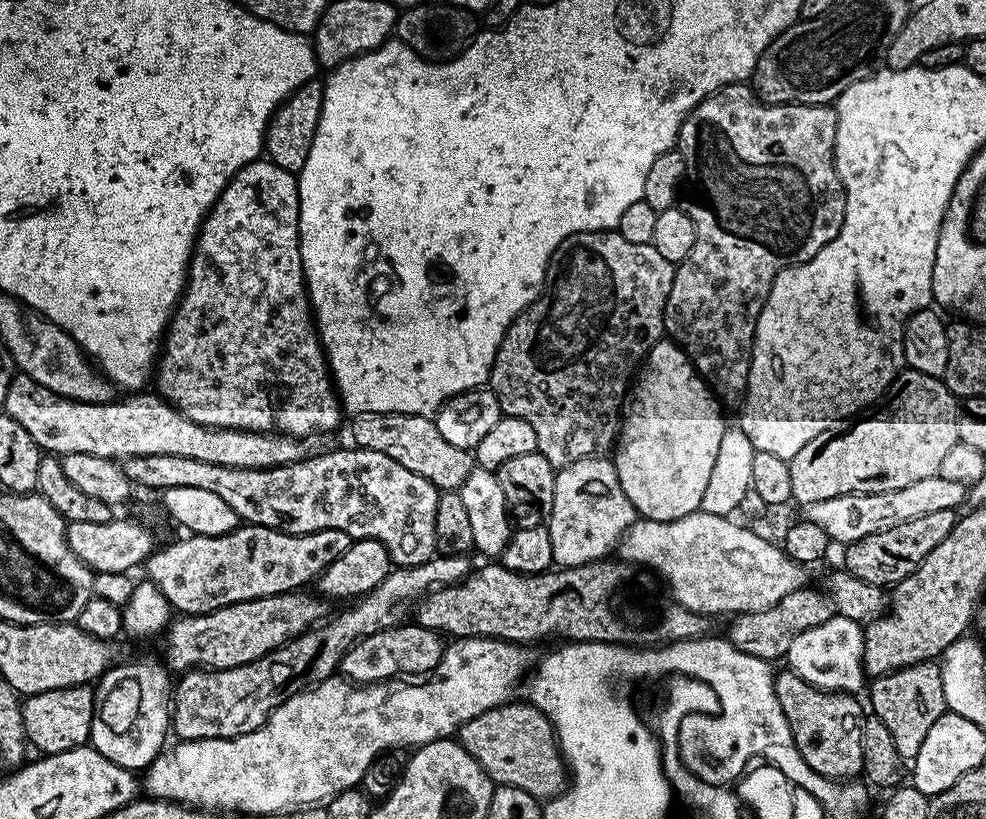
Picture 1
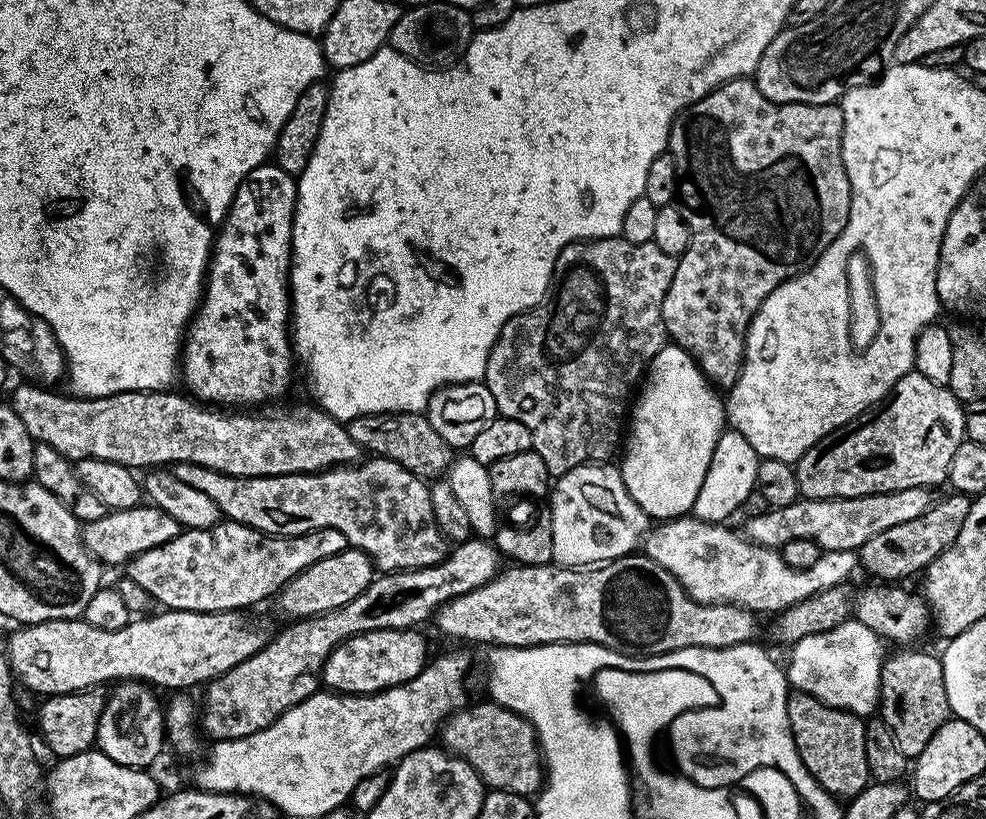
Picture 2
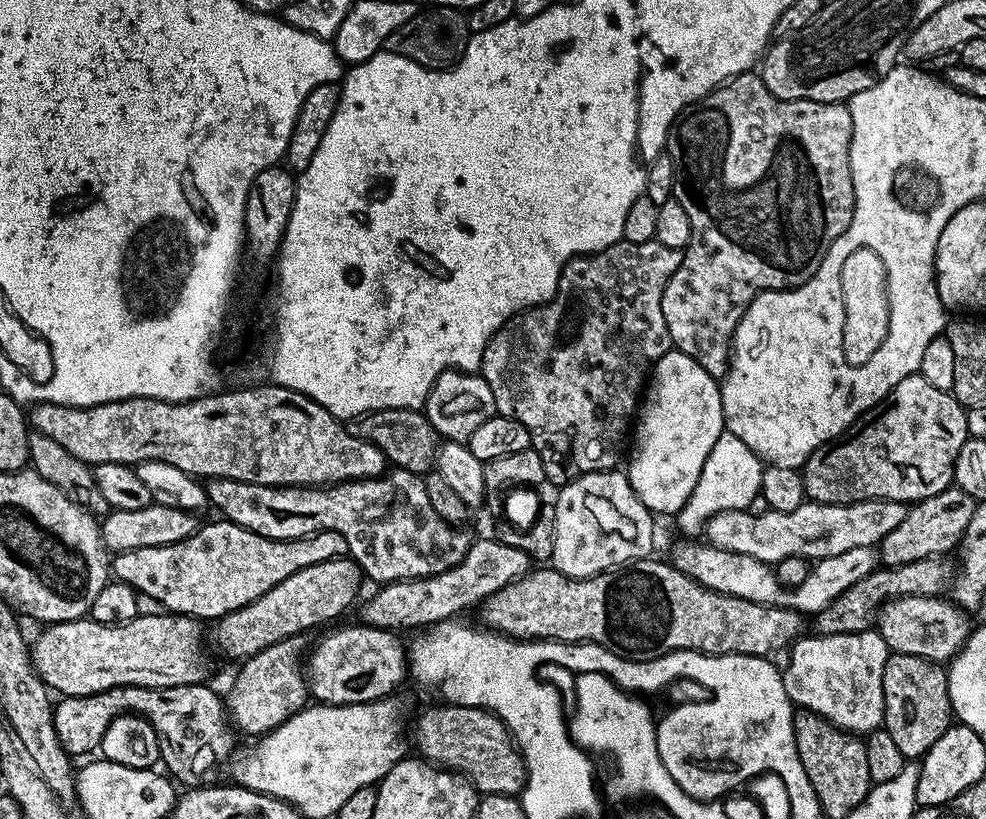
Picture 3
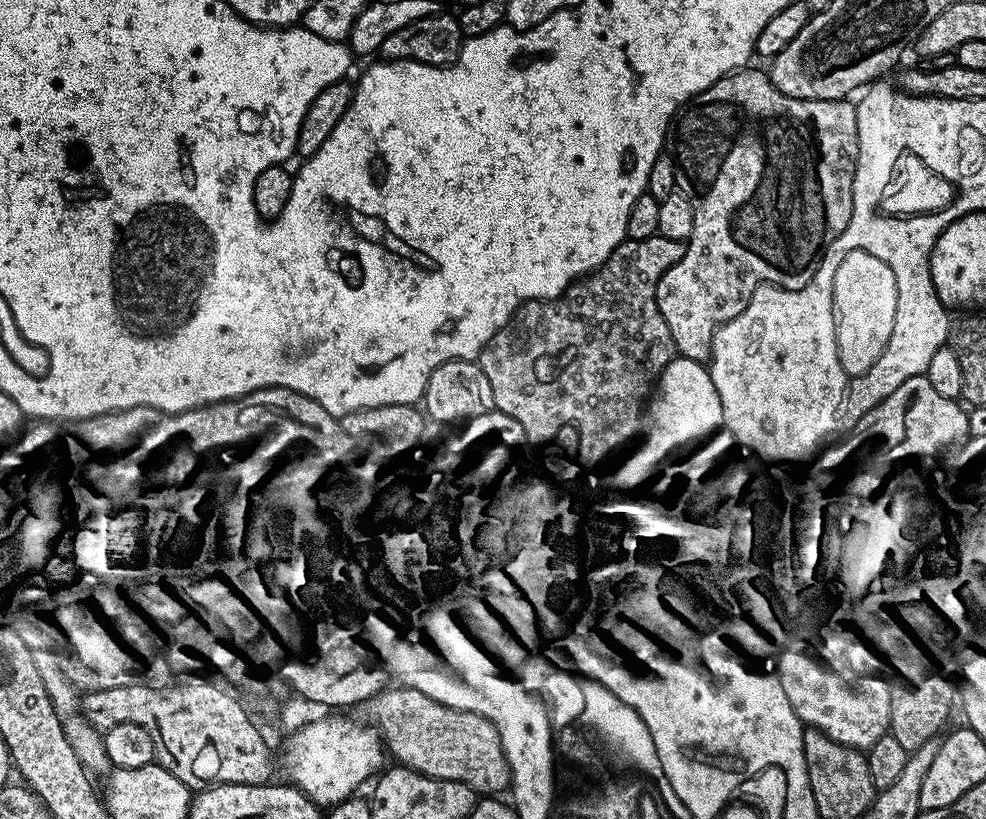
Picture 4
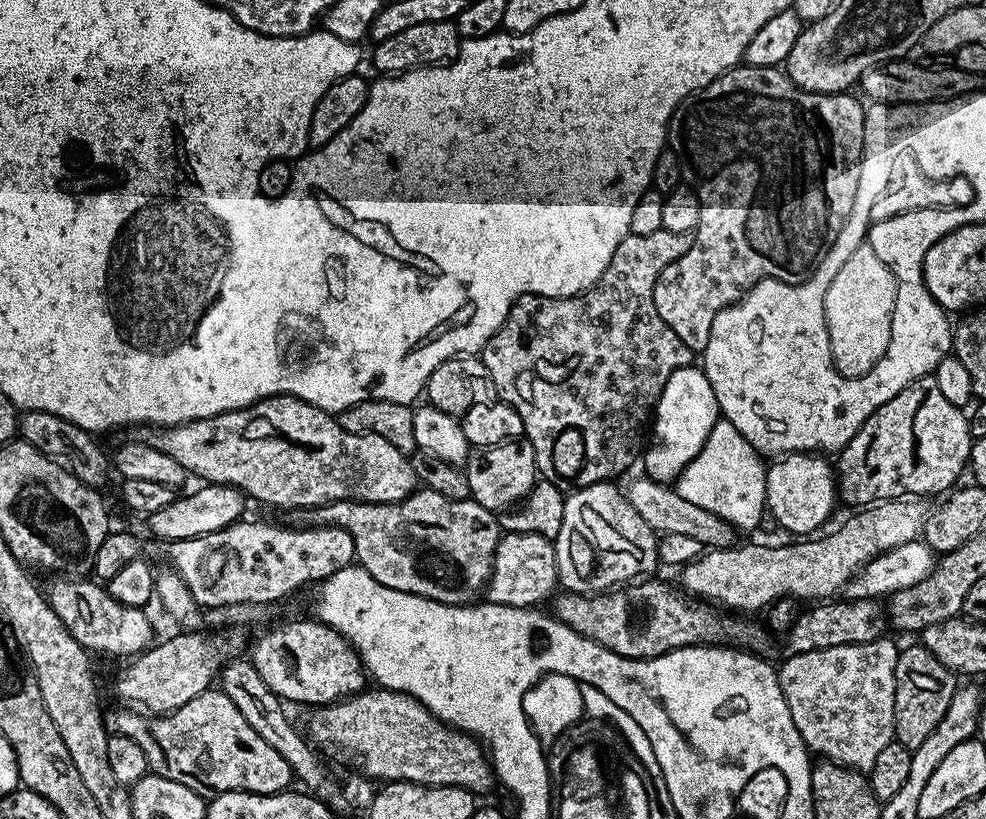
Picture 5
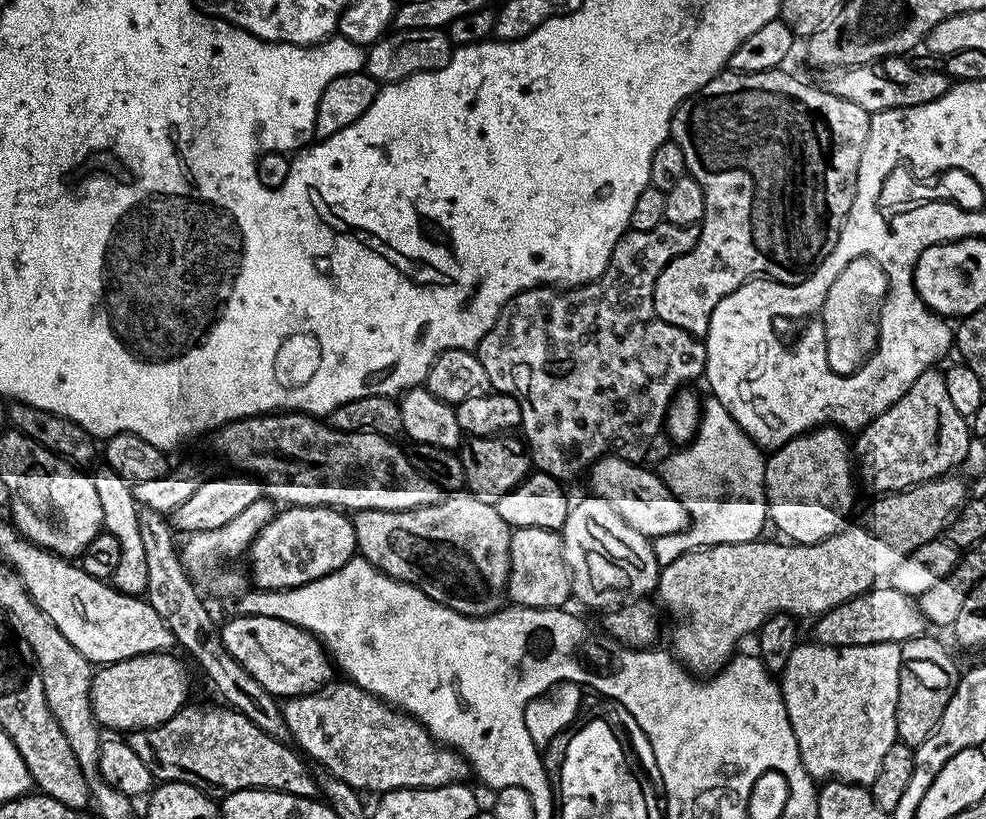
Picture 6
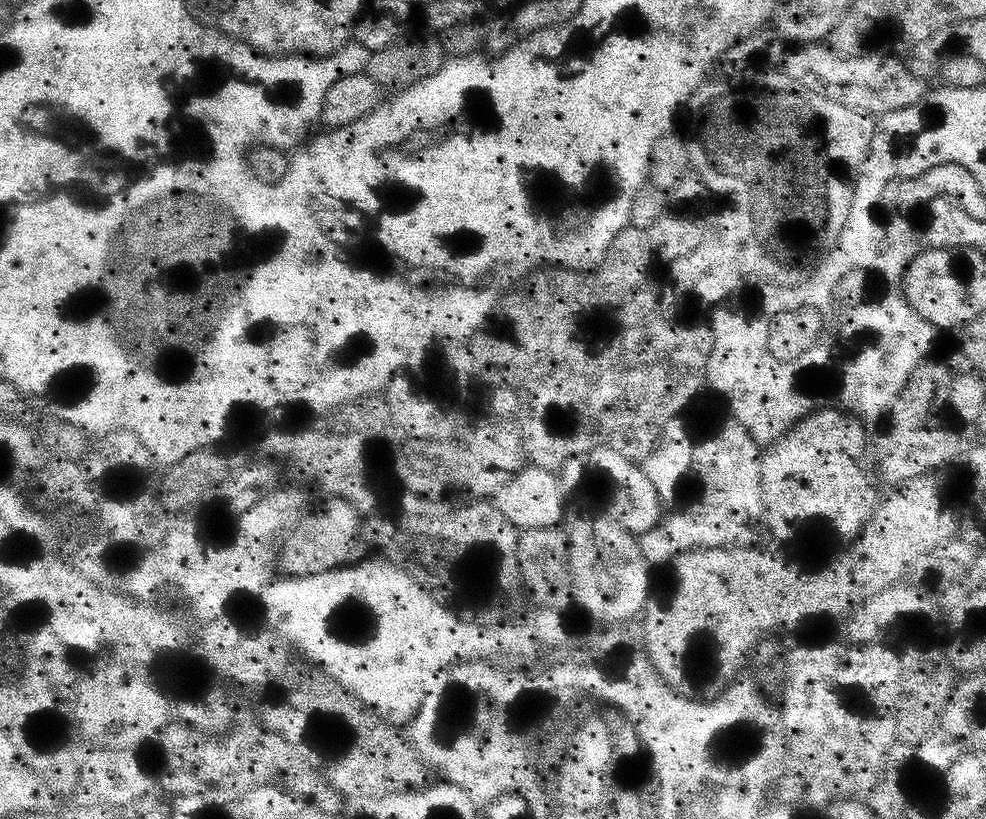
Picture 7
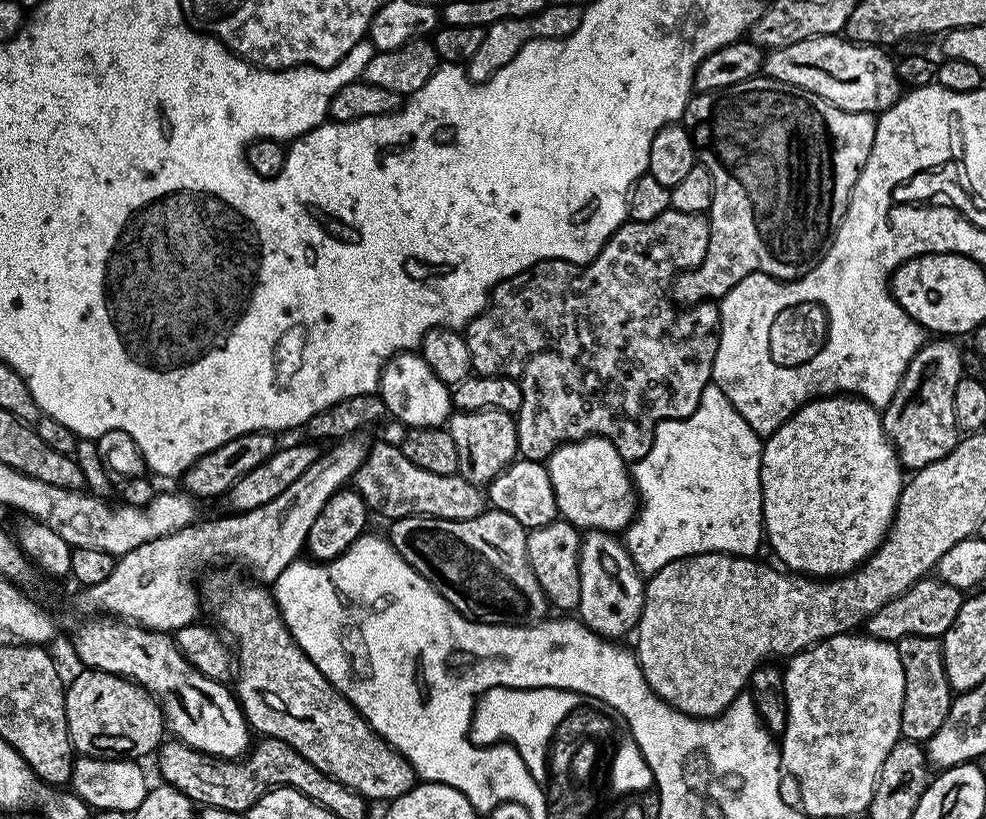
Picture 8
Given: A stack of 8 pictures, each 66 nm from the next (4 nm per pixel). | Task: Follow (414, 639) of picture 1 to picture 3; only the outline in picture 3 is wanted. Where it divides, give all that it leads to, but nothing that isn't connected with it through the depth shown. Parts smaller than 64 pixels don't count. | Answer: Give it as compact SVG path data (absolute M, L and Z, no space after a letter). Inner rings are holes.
M355 622L349 628L333 627L316 645L311 645L306 656L306 679L313 701L321 704L365 704L382 700L392 692L410 672L410 656L406 644L395 631L371 628Z

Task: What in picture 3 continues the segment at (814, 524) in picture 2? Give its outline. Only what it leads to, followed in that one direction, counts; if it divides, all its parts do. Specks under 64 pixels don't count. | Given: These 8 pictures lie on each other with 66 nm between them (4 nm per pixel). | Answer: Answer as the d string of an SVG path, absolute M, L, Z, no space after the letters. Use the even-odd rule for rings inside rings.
M863 500L862 502L854 502L853 504L814 504L811 502L797 503L795 508L791 508L788 512L778 512L775 510L763 510L764 512L752 512L747 507L738 507L732 509L720 508L719 511L713 513L711 517L702 527L703 534L706 537L707 543L713 544L715 548L721 548L722 550L730 550L736 554L746 554L750 558L758 558L758 562L774 566L778 562L782 562L782 558L790 558L791 556L802 556L805 558L811 558L813 561L821 560L827 556L833 556L834 554L842 554L846 550L854 550L855 548L872 548L879 545L882 538L886 538L886 534L890 534L890 530L894 530L894 526L898 526L906 518L908 508L899 500Z

